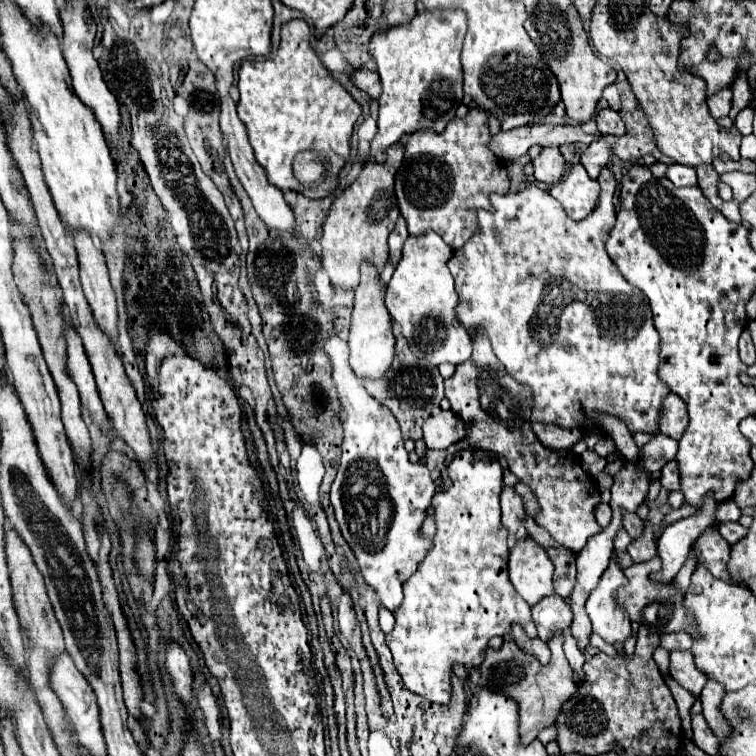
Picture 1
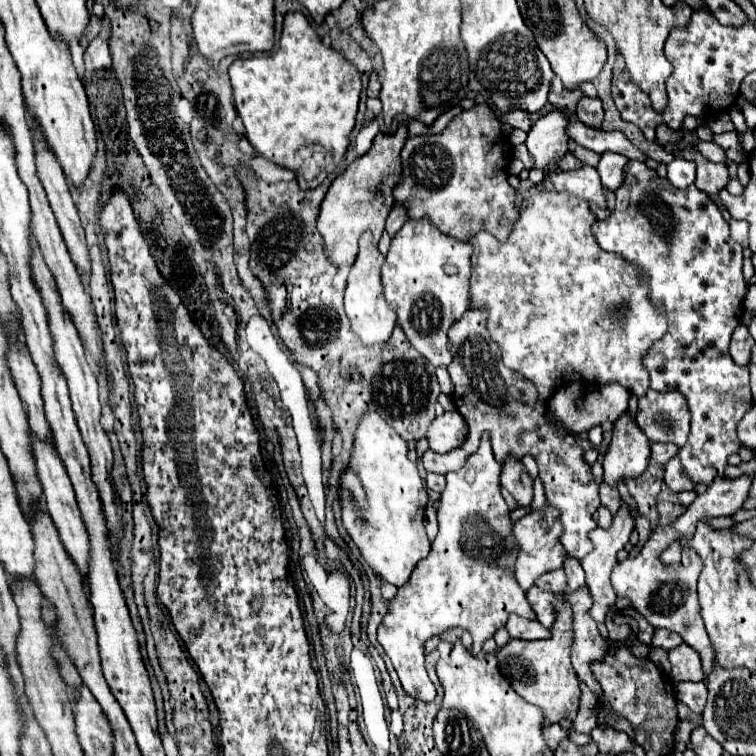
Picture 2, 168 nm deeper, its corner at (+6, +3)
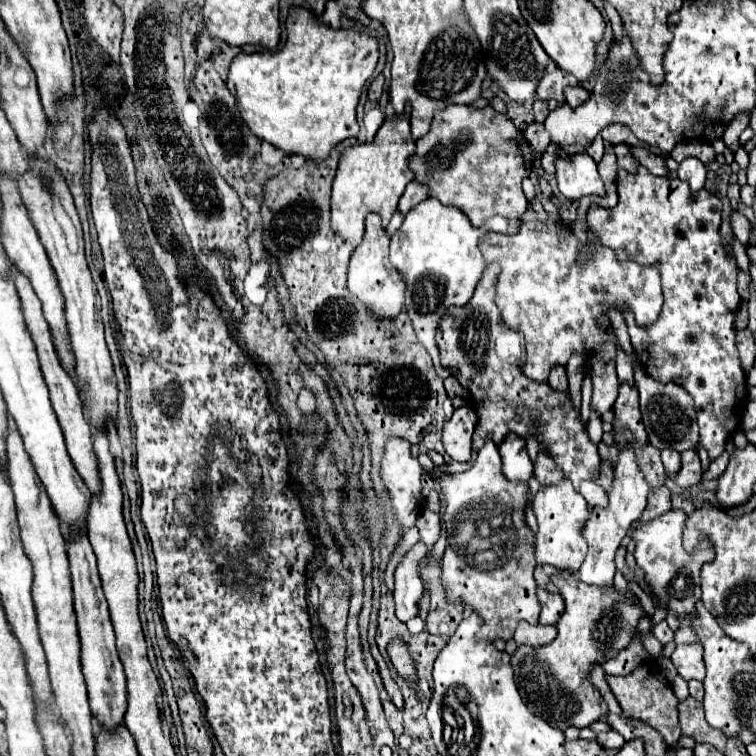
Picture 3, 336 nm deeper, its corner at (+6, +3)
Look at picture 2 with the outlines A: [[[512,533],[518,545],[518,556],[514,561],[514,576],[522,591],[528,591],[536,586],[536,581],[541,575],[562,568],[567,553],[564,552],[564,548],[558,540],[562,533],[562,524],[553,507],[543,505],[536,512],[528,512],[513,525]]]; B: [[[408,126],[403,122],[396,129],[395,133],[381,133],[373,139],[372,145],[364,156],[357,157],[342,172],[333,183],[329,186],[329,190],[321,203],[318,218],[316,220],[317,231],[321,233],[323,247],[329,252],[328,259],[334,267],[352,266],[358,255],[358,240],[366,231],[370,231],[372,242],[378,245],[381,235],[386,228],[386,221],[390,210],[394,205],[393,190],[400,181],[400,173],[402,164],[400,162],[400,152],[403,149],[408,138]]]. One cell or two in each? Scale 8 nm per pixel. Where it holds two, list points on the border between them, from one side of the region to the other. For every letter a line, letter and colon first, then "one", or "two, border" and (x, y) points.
A: one
B: one

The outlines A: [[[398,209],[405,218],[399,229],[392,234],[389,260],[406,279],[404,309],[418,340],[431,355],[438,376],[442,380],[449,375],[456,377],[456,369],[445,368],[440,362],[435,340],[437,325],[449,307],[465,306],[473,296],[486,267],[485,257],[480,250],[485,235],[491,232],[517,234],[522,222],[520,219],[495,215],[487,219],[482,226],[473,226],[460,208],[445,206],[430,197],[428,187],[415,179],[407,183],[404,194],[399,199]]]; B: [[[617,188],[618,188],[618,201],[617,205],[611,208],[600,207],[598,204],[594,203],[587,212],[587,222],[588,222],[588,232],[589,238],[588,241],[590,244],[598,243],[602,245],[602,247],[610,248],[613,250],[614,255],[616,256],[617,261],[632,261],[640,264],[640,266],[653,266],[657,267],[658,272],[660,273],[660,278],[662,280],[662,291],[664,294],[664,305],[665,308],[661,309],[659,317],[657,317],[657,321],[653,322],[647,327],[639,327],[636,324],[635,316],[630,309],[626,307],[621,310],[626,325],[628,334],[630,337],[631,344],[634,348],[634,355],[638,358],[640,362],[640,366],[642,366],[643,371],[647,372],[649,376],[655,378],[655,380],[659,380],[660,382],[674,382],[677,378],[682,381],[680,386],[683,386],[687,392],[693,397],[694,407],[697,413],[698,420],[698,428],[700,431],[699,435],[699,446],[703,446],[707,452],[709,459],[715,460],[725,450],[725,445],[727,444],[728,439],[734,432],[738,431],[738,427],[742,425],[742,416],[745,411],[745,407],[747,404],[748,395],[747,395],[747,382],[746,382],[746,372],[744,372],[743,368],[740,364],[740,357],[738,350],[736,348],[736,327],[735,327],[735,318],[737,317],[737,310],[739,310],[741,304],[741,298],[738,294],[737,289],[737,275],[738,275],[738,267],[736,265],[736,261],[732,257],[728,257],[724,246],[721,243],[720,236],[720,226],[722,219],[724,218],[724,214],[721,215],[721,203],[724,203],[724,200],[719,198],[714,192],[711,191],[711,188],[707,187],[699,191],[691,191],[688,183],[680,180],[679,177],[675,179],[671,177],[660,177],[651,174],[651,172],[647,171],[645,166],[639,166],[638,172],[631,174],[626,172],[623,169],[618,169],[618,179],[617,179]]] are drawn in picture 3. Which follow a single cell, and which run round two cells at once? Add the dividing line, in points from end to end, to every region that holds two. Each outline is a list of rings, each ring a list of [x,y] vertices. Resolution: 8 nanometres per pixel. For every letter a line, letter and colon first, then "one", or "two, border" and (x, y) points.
A: two, border (429, 197), (417, 203), (405, 215)
B: one

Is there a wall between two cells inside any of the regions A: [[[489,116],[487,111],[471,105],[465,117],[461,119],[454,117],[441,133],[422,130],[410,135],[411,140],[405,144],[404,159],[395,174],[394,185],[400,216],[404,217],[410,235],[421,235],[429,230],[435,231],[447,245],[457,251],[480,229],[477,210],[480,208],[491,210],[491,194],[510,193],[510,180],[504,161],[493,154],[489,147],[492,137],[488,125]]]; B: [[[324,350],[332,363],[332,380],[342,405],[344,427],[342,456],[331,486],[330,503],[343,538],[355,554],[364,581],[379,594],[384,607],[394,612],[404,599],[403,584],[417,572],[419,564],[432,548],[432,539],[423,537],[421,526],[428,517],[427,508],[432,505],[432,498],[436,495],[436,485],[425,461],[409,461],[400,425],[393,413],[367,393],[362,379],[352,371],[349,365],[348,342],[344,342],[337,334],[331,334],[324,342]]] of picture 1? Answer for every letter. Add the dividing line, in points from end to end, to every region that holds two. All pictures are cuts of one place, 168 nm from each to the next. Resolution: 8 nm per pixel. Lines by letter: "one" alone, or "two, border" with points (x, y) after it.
A: one
B: one

